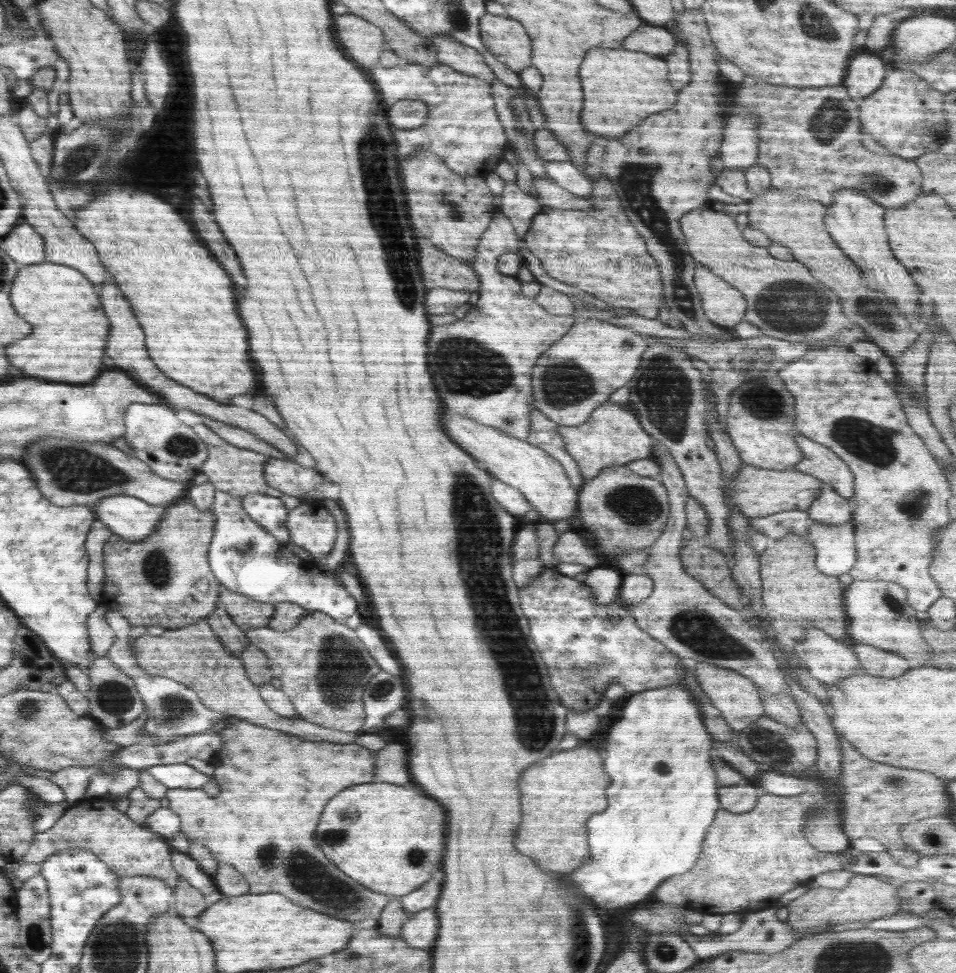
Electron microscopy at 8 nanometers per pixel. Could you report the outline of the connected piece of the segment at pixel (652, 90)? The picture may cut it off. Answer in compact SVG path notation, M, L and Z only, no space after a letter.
M596 48L586 54L580 66L584 108L580 120L592 137L620 138L638 126L646 116L668 110L676 104L676 90L668 82L665 60L640 52Z

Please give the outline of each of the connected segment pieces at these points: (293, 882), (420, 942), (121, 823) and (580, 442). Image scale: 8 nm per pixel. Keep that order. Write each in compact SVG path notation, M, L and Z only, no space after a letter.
M242 720L222 729L220 738L222 749L211 761L216 771L214 780L220 786L220 796L208 797L202 788L167 789L165 794L170 801L169 809L180 818L181 831L189 842L202 843L218 862L232 864L235 870L242 872L250 894L283 894L294 904L326 916L348 920L353 924L353 934L360 929L376 928L381 910L389 903L388 895L364 890L364 886L352 882L352 878L332 866L312 836L320 820L320 812L336 794L350 786L376 782L375 752L354 743L311 742Z
M428 907L412 914L401 926L400 938L410 947L431 949L437 939L438 929L435 907Z
M71 805L65 813L50 828L36 833L30 843L28 852L17 860L19 864L41 865L52 854L66 848L83 848L92 850L99 859L107 863L112 873L120 877L150 877L156 878L174 890L180 876L174 871L171 863L171 847L165 838L146 826L134 824L126 814L114 810L110 806L110 820L92 820L92 814L84 806Z
M610 401L595 408L586 422L578 426L559 425L557 430L565 440L566 452L576 461L580 474L586 480L596 476L603 468L626 465L648 457L655 442L655 438L640 426L635 415L620 405L610 404Z

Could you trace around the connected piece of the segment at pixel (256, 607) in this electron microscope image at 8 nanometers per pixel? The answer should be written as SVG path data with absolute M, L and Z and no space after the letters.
M228 589L219 593L218 602L233 623L243 630L269 626L271 616L275 613L275 605L272 603L258 602Z

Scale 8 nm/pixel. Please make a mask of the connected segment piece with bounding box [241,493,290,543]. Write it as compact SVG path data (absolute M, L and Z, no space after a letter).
M256 493L241 497L241 505L246 514L263 526L278 542L290 542L290 533L285 527L288 509L280 498Z

